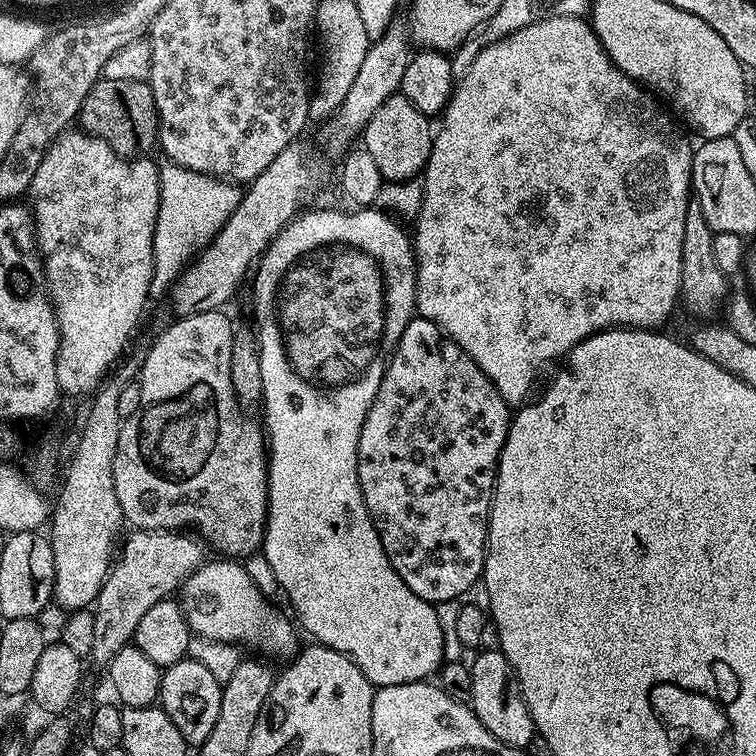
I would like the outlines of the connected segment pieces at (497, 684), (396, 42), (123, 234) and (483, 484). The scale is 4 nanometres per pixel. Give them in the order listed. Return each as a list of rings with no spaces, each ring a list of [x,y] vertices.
[[[480,650],[473,656],[476,657],[470,660],[472,669],[470,707],[472,713],[476,715],[478,722],[482,722],[482,726],[486,726],[486,730],[490,730],[490,734],[494,734],[494,738],[506,742],[511,748],[527,749],[531,745],[533,736],[537,735],[537,731],[530,710],[520,696],[510,662],[499,650]]]
[[[400,22],[392,23],[378,39],[369,43],[366,59],[362,61],[362,67],[359,68],[358,75],[355,76],[354,82],[350,85],[350,91],[346,93],[342,106],[336,111],[335,116],[327,121],[328,148],[330,151],[341,151],[340,153],[343,153],[353,143],[351,140],[355,136],[357,139],[363,133],[364,127],[367,126],[374,114],[374,110],[378,110],[378,106],[386,98],[399,93],[402,73],[405,72],[408,65],[409,55],[410,37],[408,29]]]
[[[65,130],[57,136],[52,145],[46,150],[42,158],[42,164],[38,166],[38,174],[34,174],[32,185],[28,187],[27,195],[32,196],[30,211],[32,223],[36,233],[36,247],[40,258],[44,262],[44,282],[48,290],[48,296],[52,300],[52,308],[56,311],[56,321],[60,331],[60,349],[56,355],[56,373],[58,374],[58,386],[65,393],[86,392],[89,393],[101,383],[105,377],[104,371],[115,365],[121,359],[124,347],[144,312],[144,303],[150,299],[152,291],[152,268],[156,264],[154,258],[154,230],[156,229],[156,215],[160,209],[160,169],[159,163],[148,160],[152,158],[129,158],[119,156],[113,148],[96,136],[83,130]]]
[[[417,315],[402,330],[402,338],[396,343],[392,359],[388,361],[388,369],[384,372],[382,382],[378,386],[378,394],[374,394],[374,402],[366,414],[366,422],[362,426],[362,434],[358,442],[358,482],[362,490],[362,498],[366,502],[366,510],[370,514],[372,524],[376,527],[378,538],[386,550],[386,558],[390,558],[390,566],[398,570],[398,578],[432,605],[447,600],[459,601],[463,592],[477,587],[484,570],[484,548],[488,545],[488,508],[492,504],[492,489],[496,486],[496,462],[500,459],[500,451],[508,433],[510,423],[510,405],[504,401],[502,394],[482,374],[482,370],[472,361],[449,336],[444,335],[434,322],[425,316]]]

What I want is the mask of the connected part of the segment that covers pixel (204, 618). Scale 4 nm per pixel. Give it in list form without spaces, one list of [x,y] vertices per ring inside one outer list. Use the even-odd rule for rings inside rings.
[[[211,560],[186,577],[178,589],[180,609],[188,620],[188,627],[196,636],[225,640],[237,646],[249,644],[252,648],[261,648],[265,657],[291,657],[298,648],[297,629],[293,621],[288,621],[278,609],[271,608],[264,601],[259,586],[242,565],[232,560]]]

